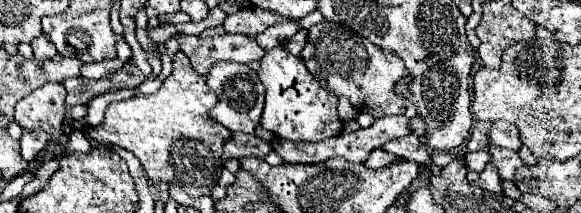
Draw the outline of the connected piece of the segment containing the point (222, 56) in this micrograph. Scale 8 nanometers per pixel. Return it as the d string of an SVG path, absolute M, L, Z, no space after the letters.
M179 34L171 36L165 46L169 56L173 56L173 50L183 50L189 56L193 70L201 76L207 76L217 62L249 64L265 56L265 50L257 44L255 38L239 34L223 34L215 38Z

